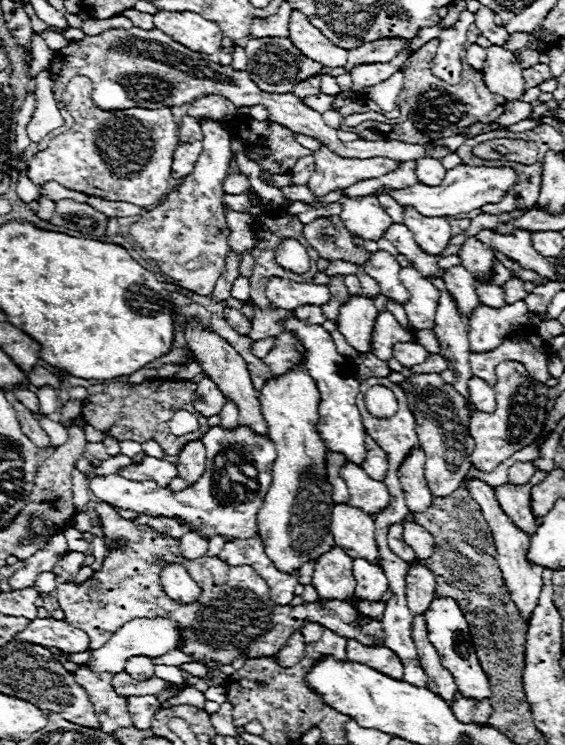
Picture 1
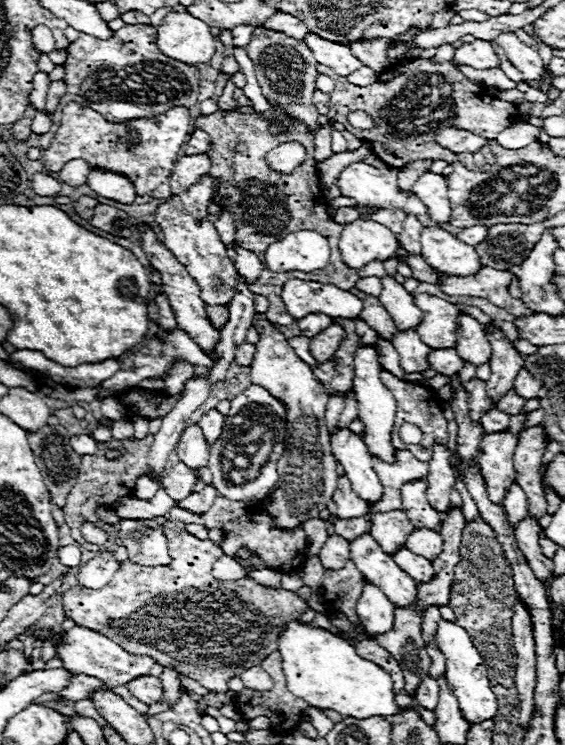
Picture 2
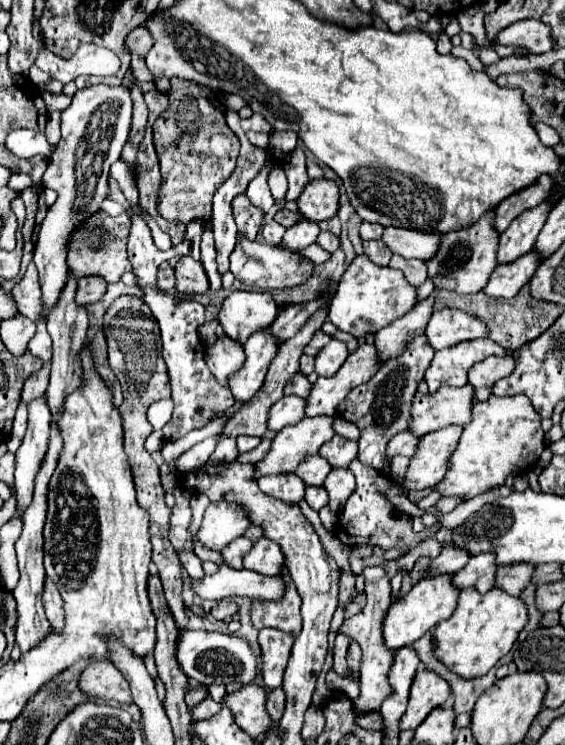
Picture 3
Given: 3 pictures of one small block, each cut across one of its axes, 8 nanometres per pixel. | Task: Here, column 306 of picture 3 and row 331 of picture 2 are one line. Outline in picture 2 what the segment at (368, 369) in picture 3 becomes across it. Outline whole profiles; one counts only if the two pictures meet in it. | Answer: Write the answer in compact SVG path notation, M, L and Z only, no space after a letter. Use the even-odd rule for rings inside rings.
M404 330L398 332L392 340L394 348L398 350L400 356L400 366L404 372L422 372L428 370L426 354L430 352L430 346L426 346L416 330Z

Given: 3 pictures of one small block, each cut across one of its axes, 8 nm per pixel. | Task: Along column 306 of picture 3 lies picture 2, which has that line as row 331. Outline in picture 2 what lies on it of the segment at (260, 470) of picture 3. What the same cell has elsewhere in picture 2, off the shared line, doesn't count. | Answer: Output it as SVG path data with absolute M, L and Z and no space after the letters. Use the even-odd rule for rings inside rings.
M416 294L414 302L422 310L422 322L418 324L422 342L426 342L428 346L456 348L458 308L430 294Z

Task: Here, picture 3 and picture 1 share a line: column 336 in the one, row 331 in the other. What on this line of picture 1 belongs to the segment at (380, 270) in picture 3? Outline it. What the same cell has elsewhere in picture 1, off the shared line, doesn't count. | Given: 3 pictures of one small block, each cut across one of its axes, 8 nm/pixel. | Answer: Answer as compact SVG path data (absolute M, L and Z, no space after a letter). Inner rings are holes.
M290 314L286 320L280 322L284 326L286 332L292 332L296 342L300 342L304 346L304 358L302 358L302 366L310 372L310 376L314 378L318 390L320 390L320 402L318 402L318 434L320 438L324 438L326 446L334 452L344 454L350 462L362 466L362 462L366 460L366 446L364 446L364 436L366 430L362 426L362 418L360 412L356 408L356 394L358 394L358 378L354 376L350 362L338 354L334 340L330 336L330 332L326 332L320 324L316 326L306 326L302 320L298 320L294 314Z

